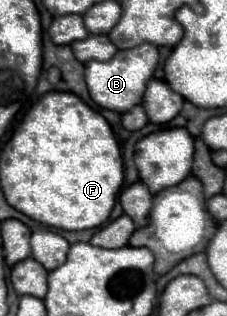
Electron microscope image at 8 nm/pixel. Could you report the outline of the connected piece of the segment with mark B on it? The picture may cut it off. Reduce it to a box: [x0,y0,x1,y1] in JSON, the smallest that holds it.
[86,43,158,113]

